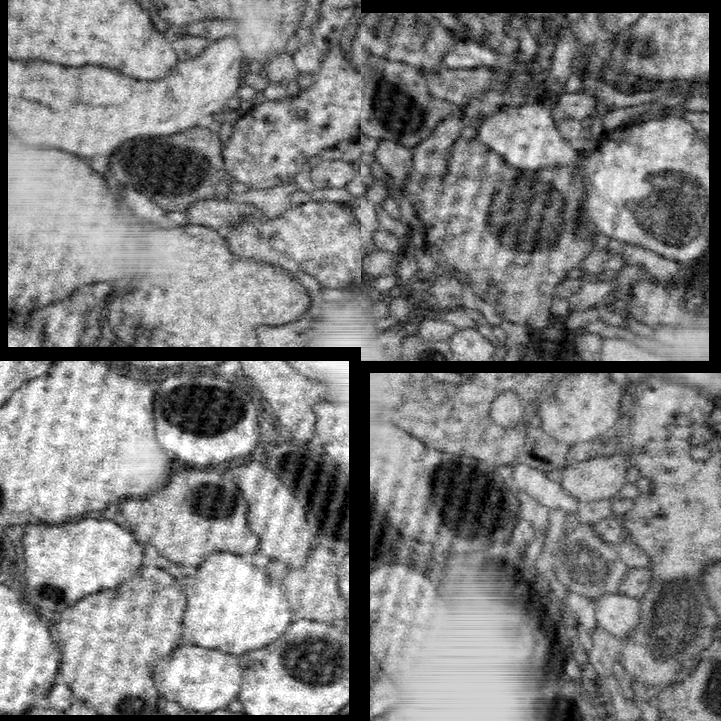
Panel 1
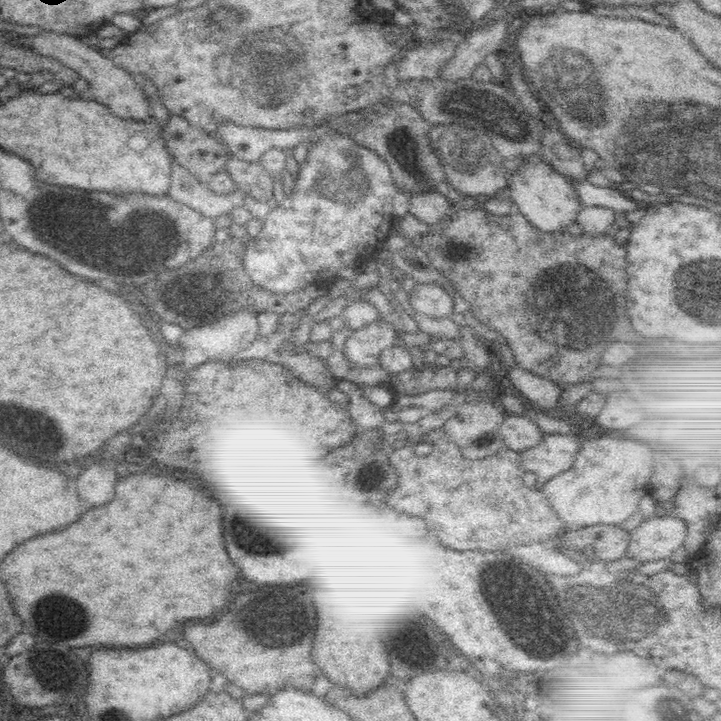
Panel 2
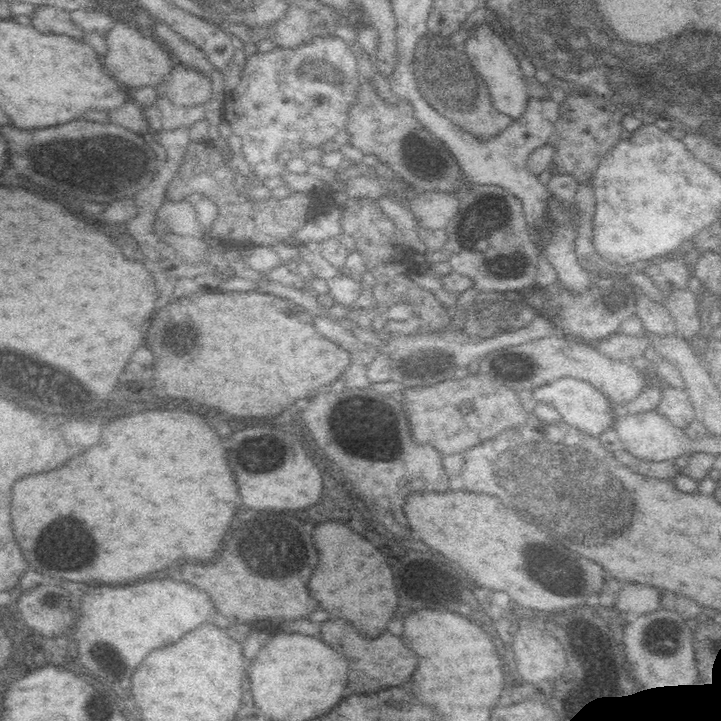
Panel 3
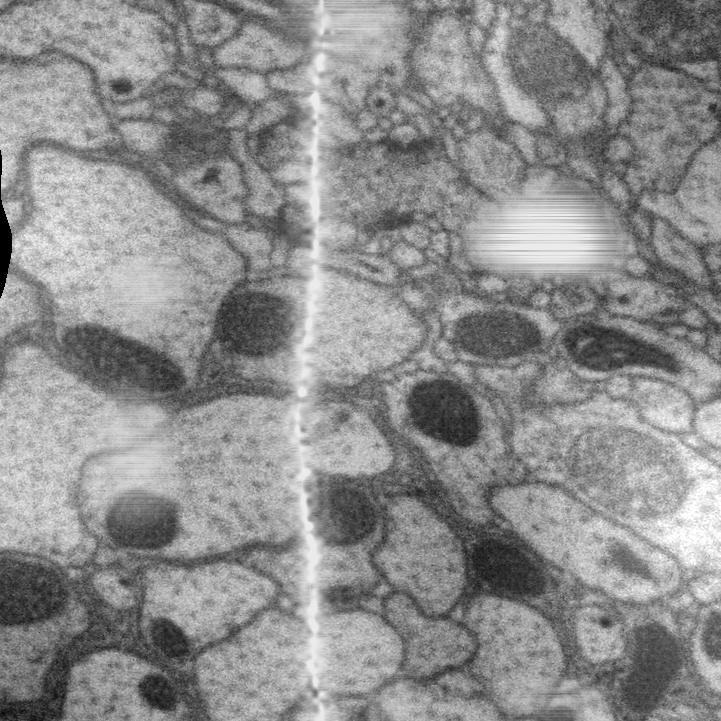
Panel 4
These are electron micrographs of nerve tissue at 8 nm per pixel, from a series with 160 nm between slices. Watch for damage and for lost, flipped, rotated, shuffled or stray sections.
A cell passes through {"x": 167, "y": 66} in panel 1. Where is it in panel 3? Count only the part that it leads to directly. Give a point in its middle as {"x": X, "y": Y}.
{"x": 41, "y": 80}

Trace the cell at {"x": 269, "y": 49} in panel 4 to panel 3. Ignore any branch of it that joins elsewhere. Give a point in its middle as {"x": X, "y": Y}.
{"x": 133, "y": 61}

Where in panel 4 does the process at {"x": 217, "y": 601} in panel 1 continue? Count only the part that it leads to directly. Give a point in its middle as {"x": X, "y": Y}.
{"x": 355, "y": 653}

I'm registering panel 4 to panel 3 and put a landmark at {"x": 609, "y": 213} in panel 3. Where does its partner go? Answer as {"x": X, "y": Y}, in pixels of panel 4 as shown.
{"x": 692, "y": 201}

